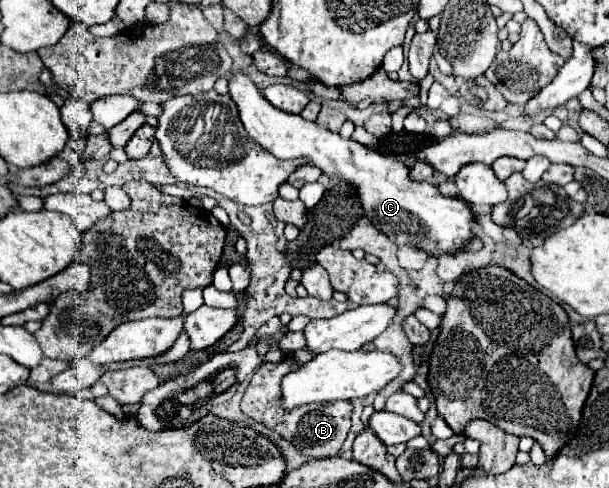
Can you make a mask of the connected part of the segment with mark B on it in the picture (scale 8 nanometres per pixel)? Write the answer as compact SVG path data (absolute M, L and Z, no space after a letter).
M286 357L280 363L266 363L262 365L250 385L246 387L246 393L242 397L242 413L246 417L252 417L254 421L262 423L264 427L272 429L274 433L286 437L302 455L310 459L326 459L326 457L336 457L340 453L340 447L350 431L350 413L352 405L350 401L332 401L332 403L322 403L322 405L304 405L294 411L284 411L280 405L280 379L298 369L298 365Z

